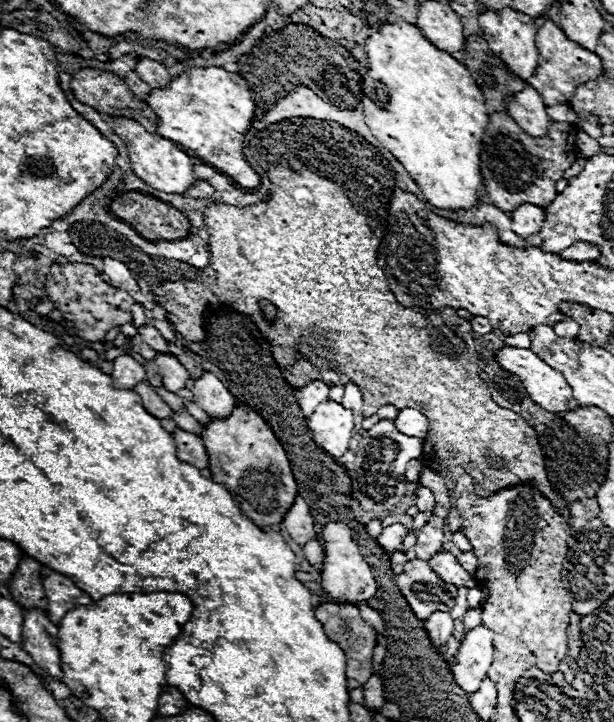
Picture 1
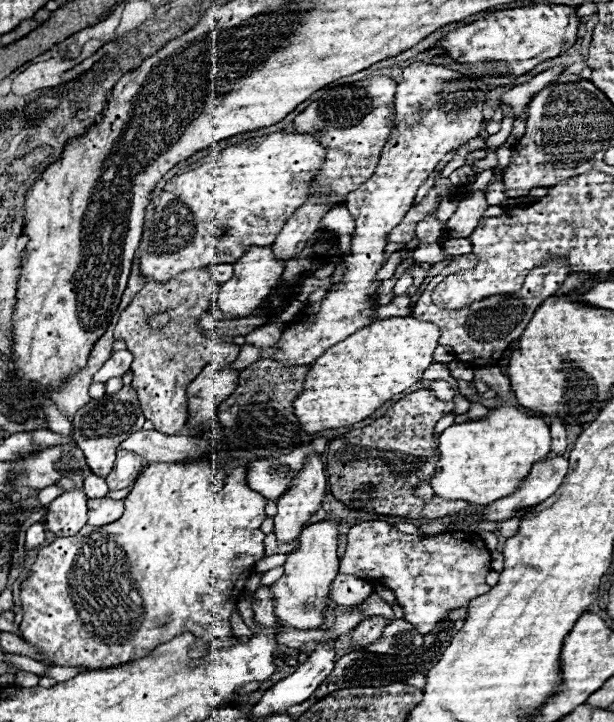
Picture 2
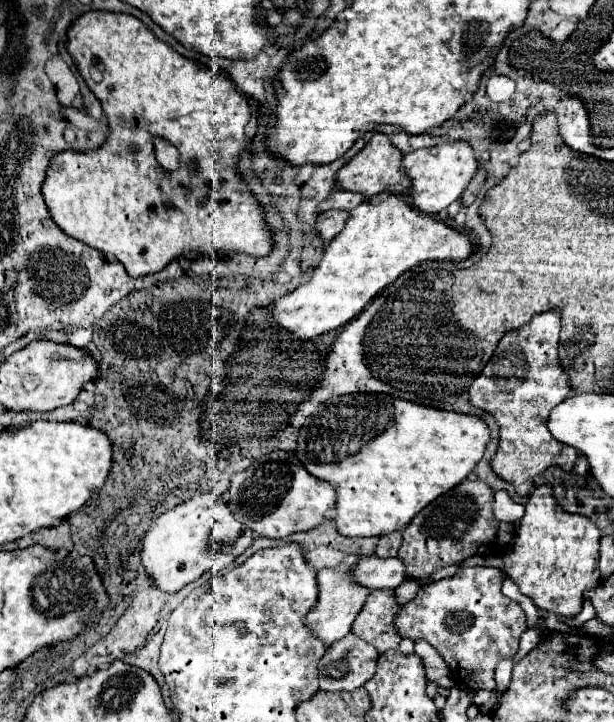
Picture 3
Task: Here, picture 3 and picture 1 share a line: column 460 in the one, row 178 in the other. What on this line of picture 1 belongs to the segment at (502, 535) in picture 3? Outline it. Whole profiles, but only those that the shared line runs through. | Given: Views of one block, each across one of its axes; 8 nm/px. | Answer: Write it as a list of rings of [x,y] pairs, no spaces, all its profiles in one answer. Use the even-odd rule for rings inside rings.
[[[492,112],[480,150],[480,170],[490,202],[502,212],[512,212],[524,202],[536,204],[540,208],[550,206],[558,194],[554,190],[556,182],[580,156],[580,150],[574,146],[574,142],[576,128],[568,122],[550,120],[546,136],[534,138],[526,134],[506,112]]]

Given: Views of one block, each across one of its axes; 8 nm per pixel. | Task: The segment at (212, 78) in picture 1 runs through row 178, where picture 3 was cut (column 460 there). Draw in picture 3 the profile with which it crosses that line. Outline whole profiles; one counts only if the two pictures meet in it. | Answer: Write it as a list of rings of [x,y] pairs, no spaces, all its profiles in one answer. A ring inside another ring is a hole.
[[[378,194],[370,202],[362,202],[358,208],[348,212],[348,220],[346,220],[344,228],[340,230],[340,234],[330,244],[324,246],[324,254],[322,254],[320,262],[316,264],[310,282],[298,286],[296,290],[292,290],[286,296],[274,300],[274,304],[270,304],[268,310],[272,312],[278,328],[290,332],[298,340],[310,340],[310,338],[320,336],[324,332],[336,330],[336,328],[344,326],[346,322],[350,322],[352,318],[356,318],[356,314],[360,310],[364,310],[364,306],[380,290],[384,290],[400,274],[418,266],[420,262],[426,262],[426,260],[466,260],[472,252],[474,252],[474,246],[468,240],[468,236],[464,236],[462,232],[446,226],[444,222],[440,222],[432,216],[426,216],[426,214],[410,208],[404,196]]]

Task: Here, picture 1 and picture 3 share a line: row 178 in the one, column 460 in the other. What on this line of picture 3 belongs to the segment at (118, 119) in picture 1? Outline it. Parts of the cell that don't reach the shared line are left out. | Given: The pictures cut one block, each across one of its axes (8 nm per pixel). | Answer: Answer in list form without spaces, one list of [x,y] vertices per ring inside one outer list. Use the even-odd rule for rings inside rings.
[[[444,142],[434,148],[410,152],[402,158],[402,166],[406,170],[406,176],[412,180],[410,204],[424,214],[440,214],[446,210],[454,200],[460,198],[476,172],[474,150],[468,142]]]

